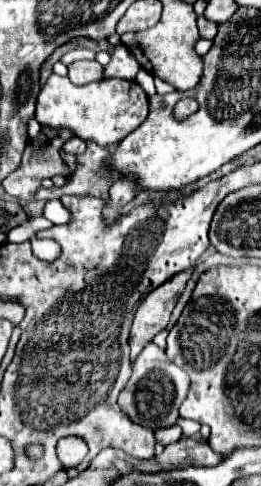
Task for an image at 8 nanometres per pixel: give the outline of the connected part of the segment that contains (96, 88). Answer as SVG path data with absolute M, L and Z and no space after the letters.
M51 74L37 98L35 118L41 126L53 130L71 130L81 140L93 140L99 146L113 146L127 132L139 128L147 118L147 94L137 82L105 78L85 86L75 86L69 78Z

